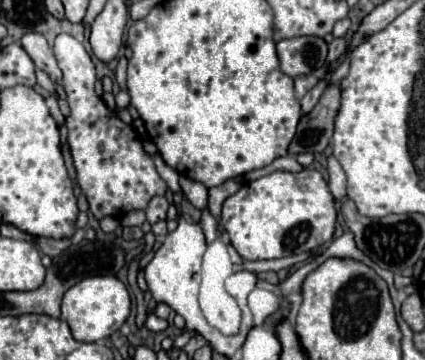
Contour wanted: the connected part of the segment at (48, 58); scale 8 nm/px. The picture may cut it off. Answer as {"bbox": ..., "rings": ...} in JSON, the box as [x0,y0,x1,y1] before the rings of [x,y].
{"bbox":[20,34,60,82],"rings":[[[24,34],[22,40],[20,40],[20,44],[28,52],[28,56],[36,64],[36,68],[44,70],[50,76],[52,82],[60,80],[60,68],[56,64],[52,48],[48,46],[46,38],[42,38],[42,34]]]}

